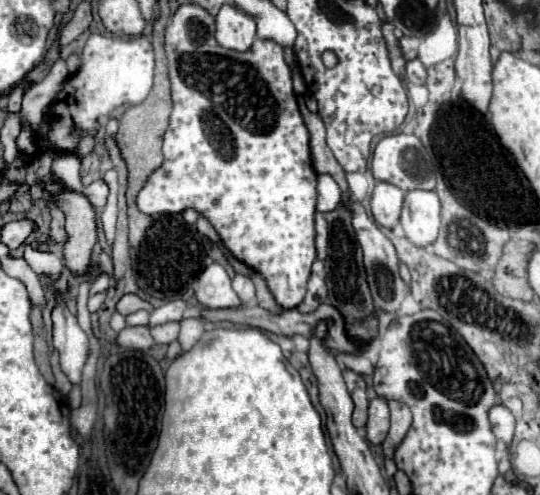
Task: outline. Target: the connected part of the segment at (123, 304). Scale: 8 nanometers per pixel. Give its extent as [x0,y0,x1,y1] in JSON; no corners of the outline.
[117,294,153,316]

